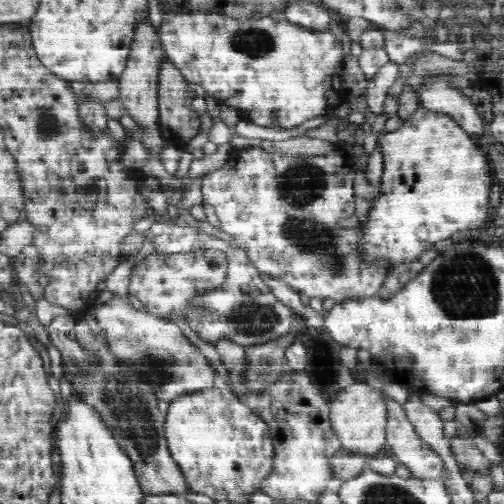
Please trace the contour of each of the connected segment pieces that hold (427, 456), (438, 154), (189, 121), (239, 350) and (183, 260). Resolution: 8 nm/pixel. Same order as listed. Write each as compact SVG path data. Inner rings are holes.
M384 396L387 419L386 442L390 452L408 467L414 478L444 479L444 461L417 433L402 404Z
M419 108L397 130L381 135L378 146L383 154L384 174L380 195L373 199L368 217L361 224L365 226L364 262L386 262L387 268L416 262L432 244L450 239L456 232L480 229L490 221L488 204L493 171L481 148L448 114Z
M164 59L160 63L158 77L159 123L163 139L172 147L189 149L190 141L200 130L200 116L192 107L196 94L193 89L188 87L189 83L172 61Z
M219 338L214 345L223 366L228 371L229 380L235 388L234 394L243 398L247 393L244 380L246 372L245 346L232 340L226 340L226 338Z
M198 249L194 251L190 251L187 253L176 253L176 254L167 254L164 257L145 257L139 264L137 264L132 270L130 274L130 282L128 282L128 292L132 294L136 300L139 300L140 304L144 304L144 308L148 311L147 314L156 316L158 318L164 318L168 320L174 321L174 319L170 319L173 315L176 317L181 317L183 319L184 316L184 307L186 304L192 300L192 298L198 298L198 294L202 294L202 290L212 290L212 288L218 288L220 284L222 284L227 278L227 268L229 267L229 262L227 261L227 256L224 251L218 249ZM211 262L215 262L217 264L216 267L211 267Z

